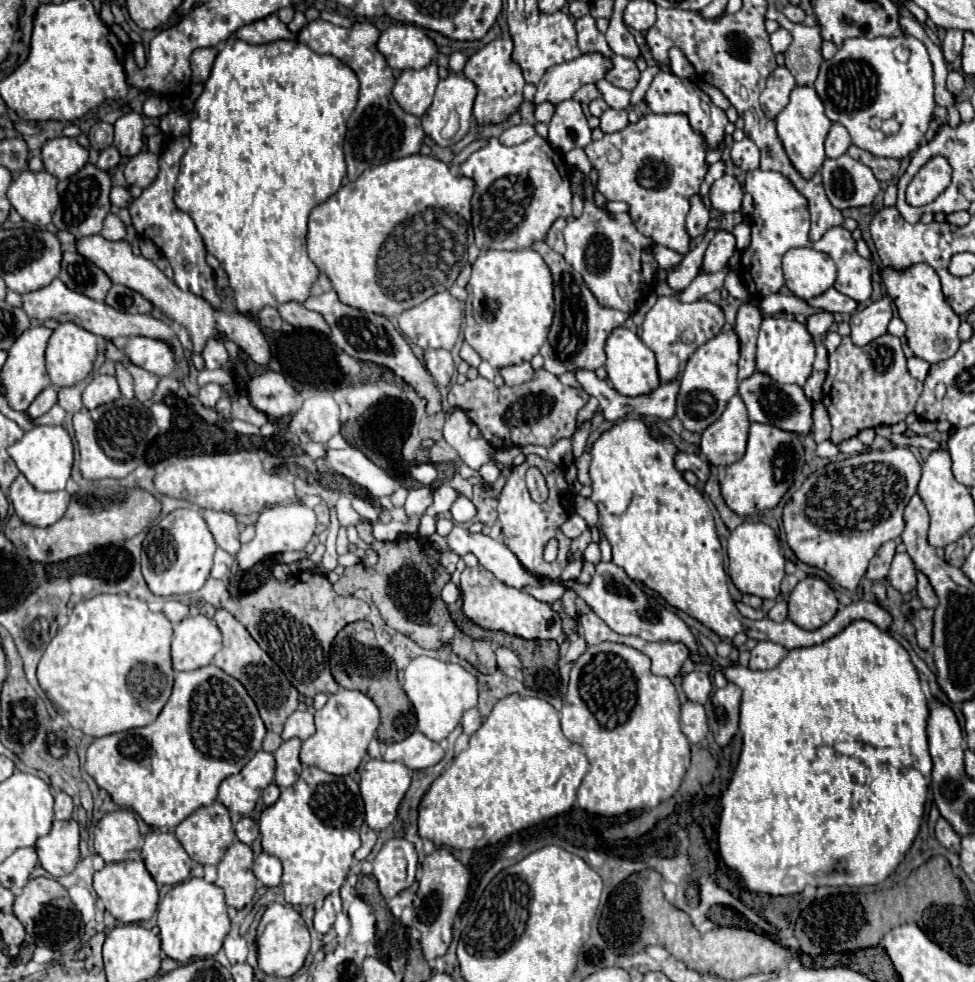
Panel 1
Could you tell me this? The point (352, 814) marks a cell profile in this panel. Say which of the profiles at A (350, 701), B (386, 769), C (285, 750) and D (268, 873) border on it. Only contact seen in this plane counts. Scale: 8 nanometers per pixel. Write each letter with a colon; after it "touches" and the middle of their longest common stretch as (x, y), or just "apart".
A: touches (325, 771)
B: touches (363, 802)
C: touches (295, 781)
D: touches (273, 856)

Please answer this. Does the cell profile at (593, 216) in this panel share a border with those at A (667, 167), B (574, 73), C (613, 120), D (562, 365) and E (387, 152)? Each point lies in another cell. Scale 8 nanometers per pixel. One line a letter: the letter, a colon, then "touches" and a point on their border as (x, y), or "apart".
A: touches (638, 230)
B: apart
C: apart
D: touches (590, 290)
E: apart

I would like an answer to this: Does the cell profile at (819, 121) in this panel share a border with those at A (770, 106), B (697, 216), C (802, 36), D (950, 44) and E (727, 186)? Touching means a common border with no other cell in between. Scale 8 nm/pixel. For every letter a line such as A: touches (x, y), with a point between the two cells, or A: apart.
A: touches (786, 104)
B: apart
C: touches (805, 85)
D: apart
E: apart

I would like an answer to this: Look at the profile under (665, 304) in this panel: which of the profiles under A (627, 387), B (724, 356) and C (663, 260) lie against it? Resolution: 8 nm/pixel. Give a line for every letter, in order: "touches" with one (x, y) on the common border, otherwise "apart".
A: touches (653, 354)
B: touches (697, 348)
C: apart

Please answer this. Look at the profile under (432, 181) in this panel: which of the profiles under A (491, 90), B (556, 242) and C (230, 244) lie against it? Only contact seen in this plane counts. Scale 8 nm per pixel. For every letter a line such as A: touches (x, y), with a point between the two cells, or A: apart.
A: apart
B: apart
C: touches (307, 227)

